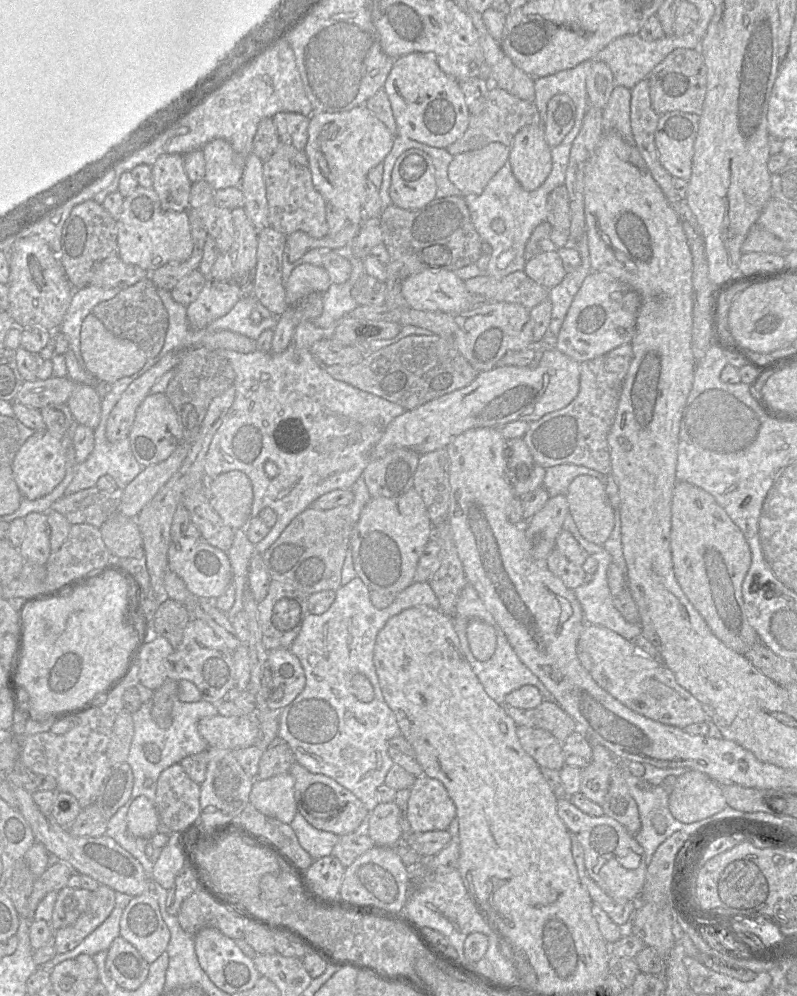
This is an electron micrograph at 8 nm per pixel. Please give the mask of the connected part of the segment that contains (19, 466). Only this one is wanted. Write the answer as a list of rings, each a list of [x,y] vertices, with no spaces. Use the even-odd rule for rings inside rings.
[[[46,428],[35,431],[19,448],[11,468],[23,498],[35,500],[51,493],[65,476],[65,455],[61,439],[53,436]]]

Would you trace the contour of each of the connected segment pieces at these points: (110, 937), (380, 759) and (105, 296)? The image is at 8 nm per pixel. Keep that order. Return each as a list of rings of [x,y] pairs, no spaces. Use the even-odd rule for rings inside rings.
[[[115,905],[109,917],[86,936],[78,946],[66,953],[56,954],[53,959],[37,967],[50,974],[57,964],[65,960],[73,959],[81,954],[93,956],[100,951],[108,950],[114,939],[120,936],[120,919],[123,910],[124,908],[120,905]]]
[[[358,576],[352,579],[347,584],[341,585],[335,592],[336,592],[335,599],[326,612],[320,615],[314,615],[309,613],[305,617],[299,634],[291,644],[291,647],[289,648],[293,652],[293,654],[295,654],[299,658],[303,666],[304,673],[305,673],[305,686],[302,692],[289,705],[285,706],[280,711],[278,738],[284,740],[288,744],[288,746],[291,748],[294,754],[297,763],[299,763],[300,765],[302,765],[312,773],[324,774],[334,779],[337,783],[342,785],[344,788],[351,791],[359,800],[362,801],[366,809],[369,812],[372,812],[374,808],[380,803],[379,796],[378,796],[378,787],[384,784],[385,777],[388,771],[390,770],[390,768],[394,764],[393,760],[390,758],[388,754],[389,740],[393,737],[401,735],[401,730],[397,723],[396,716],[394,712],[391,710],[391,708],[385,702],[385,699],[383,697],[379,685],[379,679],[374,665],[374,646],[376,642],[376,637],[379,631],[384,627],[386,622],[392,616],[399,614],[401,611],[405,609],[415,607],[418,605],[426,605],[434,609],[439,609],[439,601],[428,582],[412,583],[410,586],[408,586],[407,588],[399,592],[395,596],[394,601],[388,607],[383,609],[378,609],[372,604],[370,600],[370,589]],[[355,673],[364,674],[371,682],[374,689],[374,698],[371,702],[367,702],[367,703],[361,702],[349,691],[349,681],[352,675],[354,675]]]
[[[92,285],[74,290],[70,306],[59,327],[59,331],[66,336],[69,349],[74,352],[81,366],[85,367],[80,345],[80,332],[84,319],[92,313],[95,306],[112,299],[121,290],[119,287],[105,289]]]

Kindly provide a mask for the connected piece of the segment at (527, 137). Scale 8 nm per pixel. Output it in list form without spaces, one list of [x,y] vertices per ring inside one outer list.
[[[541,124],[527,125],[514,136],[508,162],[524,190],[533,191],[543,184],[551,172],[552,158]]]

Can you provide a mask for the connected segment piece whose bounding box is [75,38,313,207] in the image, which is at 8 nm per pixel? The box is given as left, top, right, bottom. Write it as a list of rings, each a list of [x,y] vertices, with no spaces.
[[[286,38],[252,60],[239,72],[225,81],[201,104],[191,110],[149,146],[121,163],[113,170],[113,176],[95,191],[89,191],[77,199],[75,207],[106,188],[115,178],[131,171],[140,164],[152,166],[164,154],[186,155],[201,149],[214,139],[226,140],[234,151],[244,158],[253,152],[253,140],[257,126],[263,118],[272,118],[279,112],[293,112],[304,116],[313,114],[312,105],[306,96],[293,50]]]

